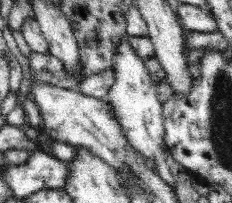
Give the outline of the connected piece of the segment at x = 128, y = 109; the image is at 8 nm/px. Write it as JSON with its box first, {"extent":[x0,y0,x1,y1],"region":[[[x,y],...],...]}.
{"extent":[106,35,175,187],"region":[[[125,35],[116,43],[113,65],[111,66],[113,81],[106,94],[106,101],[113,107],[115,119],[118,120],[129,145],[143,158],[155,160],[161,180],[173,187],[175,180],[168,169],[162,152],[164,147],[161,145],[164,139],[163,114],[162,103],[156,92],[157,82],[151,79],[151,72],[145,66],[145,59],[141,58],[139,52],[135,52],[130,40],[131,37]]]}

